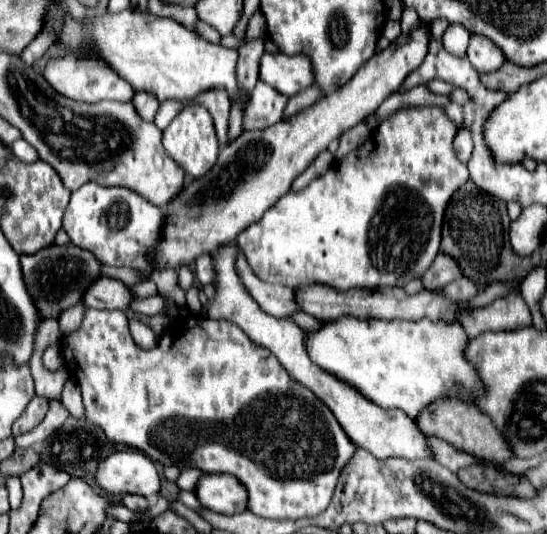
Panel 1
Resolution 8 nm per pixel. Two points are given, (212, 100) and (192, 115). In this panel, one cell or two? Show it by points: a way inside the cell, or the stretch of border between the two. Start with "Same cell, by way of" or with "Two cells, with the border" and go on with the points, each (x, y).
Two cells, with the border (193, 102), (200, 104), (201, 106), (204, 106), (209, 111), (209, 114), (211, 114), (220, 147)

